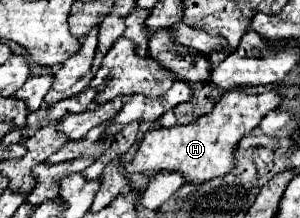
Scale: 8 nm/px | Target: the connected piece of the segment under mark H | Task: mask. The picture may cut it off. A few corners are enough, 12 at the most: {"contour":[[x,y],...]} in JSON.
{"contour":[[228,90],[186,126],[152,128],[124,166],[180,172],[228,174],[234,150],[280,94]]}

